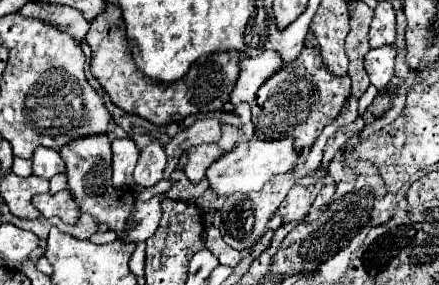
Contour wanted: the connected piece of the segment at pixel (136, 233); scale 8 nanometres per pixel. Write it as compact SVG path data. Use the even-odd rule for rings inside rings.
M166 192L164 194L158 194L158 196L152 196L150 200L146 202L140 202L138 200L138 206L134 208L134 230L130 230L130 234L126 234L126 238L122 240L130 240L130 242L144 242L148 240L158 224L160 224L160 218L162 218L162 200L166 198Z

